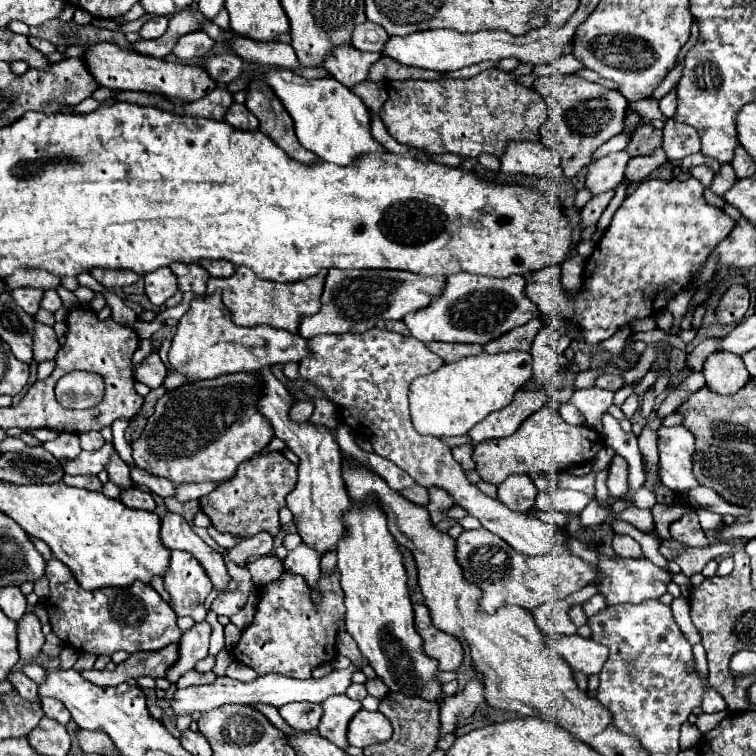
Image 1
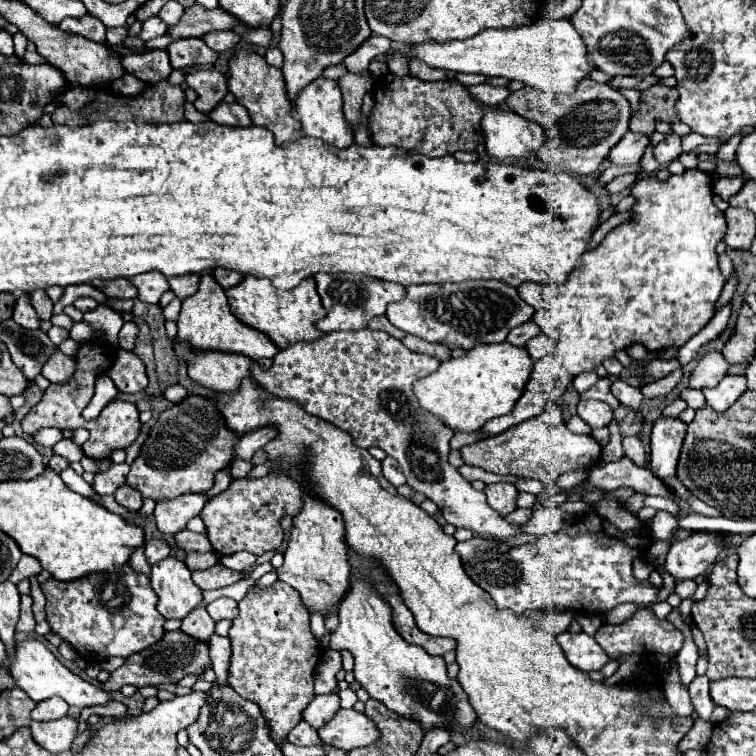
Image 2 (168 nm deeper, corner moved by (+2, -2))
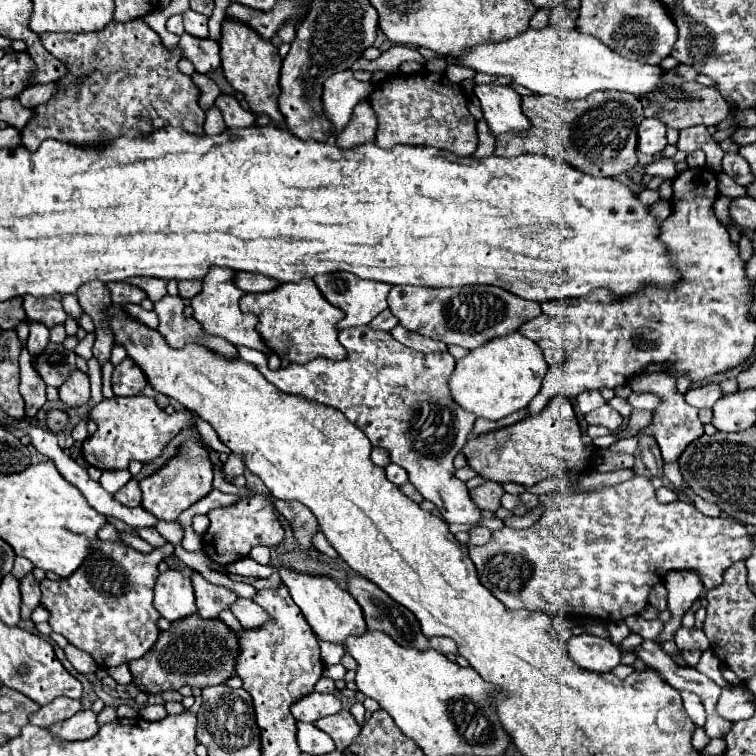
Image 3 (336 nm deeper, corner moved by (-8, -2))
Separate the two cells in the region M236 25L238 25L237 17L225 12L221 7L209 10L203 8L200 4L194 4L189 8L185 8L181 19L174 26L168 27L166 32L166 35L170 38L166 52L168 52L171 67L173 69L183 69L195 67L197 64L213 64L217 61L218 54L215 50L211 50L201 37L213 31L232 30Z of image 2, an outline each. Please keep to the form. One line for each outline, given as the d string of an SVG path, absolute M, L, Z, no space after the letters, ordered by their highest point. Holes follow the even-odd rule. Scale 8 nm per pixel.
M194 4L184 9L181 19L174 26L168 27L166 35L170 42L175 42L191 37L201 38L213 31L232 30L236 25L237 17L221 7L209 10L200 4Z
M196 37L170 42L166 52L173 69L213 64L218 57L217 52L205 44L205 40Z

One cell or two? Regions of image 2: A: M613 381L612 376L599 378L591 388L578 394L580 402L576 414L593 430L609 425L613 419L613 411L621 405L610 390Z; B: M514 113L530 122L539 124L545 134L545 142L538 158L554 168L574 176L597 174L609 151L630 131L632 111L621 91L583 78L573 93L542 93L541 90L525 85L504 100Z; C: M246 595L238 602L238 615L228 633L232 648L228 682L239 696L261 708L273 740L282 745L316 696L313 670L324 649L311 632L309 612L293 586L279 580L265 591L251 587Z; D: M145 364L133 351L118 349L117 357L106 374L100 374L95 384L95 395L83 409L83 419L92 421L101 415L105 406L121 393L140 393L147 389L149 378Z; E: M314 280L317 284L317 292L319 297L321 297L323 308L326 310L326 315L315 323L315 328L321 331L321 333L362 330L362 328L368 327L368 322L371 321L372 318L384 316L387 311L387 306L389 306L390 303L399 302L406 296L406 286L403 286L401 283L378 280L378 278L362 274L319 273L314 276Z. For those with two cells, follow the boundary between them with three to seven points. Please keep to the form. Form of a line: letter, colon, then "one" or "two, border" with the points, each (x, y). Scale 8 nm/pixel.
A: two, border (580, 400), (600, 399), (613, 410)
B: one
C: one
D: two, border (106, 372), (114, 385), (122, 392)
E: one

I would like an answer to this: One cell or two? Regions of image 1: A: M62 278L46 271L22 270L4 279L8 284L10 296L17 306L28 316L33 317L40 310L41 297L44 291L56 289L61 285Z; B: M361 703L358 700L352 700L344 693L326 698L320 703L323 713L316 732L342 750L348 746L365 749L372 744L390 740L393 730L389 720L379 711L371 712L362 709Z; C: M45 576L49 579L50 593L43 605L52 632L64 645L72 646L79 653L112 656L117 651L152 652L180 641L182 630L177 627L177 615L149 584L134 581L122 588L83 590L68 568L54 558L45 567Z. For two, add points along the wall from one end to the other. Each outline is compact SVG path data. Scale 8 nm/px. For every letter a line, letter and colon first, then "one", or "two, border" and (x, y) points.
A: two, border (10, 289), (19, 286), (29, 286), (39, 287), (44, 290)
B: two, border (361, 709), (350, 718), (346, 726), (345, 737), (350, 745)
C: one

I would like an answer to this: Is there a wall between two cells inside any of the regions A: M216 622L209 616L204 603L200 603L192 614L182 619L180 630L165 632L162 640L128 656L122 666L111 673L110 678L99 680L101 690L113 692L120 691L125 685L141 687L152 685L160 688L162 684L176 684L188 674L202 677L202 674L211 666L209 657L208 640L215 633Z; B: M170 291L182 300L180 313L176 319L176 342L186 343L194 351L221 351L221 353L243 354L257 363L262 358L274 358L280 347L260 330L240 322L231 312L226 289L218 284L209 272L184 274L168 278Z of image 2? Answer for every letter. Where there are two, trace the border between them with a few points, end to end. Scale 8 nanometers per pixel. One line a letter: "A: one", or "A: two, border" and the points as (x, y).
A: two, border (179, 630), (193, 637), (206, 643)
B: two, border (201, 274), (196, 291), (182, 301)

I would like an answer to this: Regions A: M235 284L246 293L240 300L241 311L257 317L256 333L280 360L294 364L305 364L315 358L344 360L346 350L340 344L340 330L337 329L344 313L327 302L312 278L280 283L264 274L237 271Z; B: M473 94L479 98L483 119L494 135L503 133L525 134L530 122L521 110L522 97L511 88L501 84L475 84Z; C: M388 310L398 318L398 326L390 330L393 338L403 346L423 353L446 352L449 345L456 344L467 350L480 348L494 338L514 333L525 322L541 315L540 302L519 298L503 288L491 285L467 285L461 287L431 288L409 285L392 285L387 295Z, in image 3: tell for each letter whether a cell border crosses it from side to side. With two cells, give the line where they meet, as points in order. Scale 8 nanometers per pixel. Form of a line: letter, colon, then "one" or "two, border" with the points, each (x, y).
A: two, border (280, 284), (268, 291), (246, 293)
B: one
C: two, border (399, 324), (411, 331), (442, 341), (447, 346)

